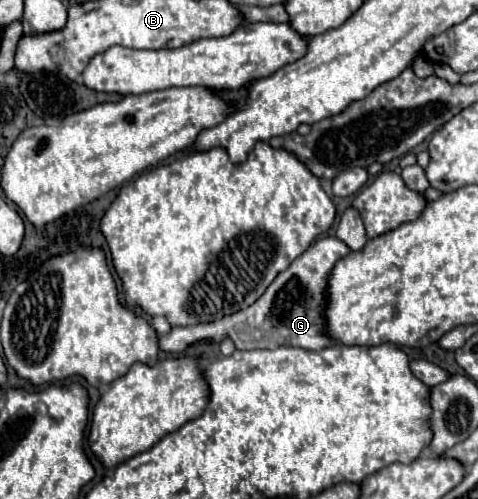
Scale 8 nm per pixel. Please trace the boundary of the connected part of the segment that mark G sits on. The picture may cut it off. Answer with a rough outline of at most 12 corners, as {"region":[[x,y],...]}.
{"region":[[316,240],[246,310],[172,328],[160,350],[232,338],[322,350],[332,266],[350,254]]}

